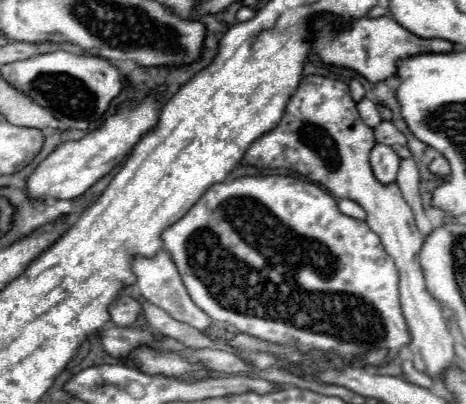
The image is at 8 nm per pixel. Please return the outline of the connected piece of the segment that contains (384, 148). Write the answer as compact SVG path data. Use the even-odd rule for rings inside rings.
M378 143L378 145L374 145L374 149L370 153L370 165L372 165L372 171L378 181L390 183L396 179L400 157L392 147Z

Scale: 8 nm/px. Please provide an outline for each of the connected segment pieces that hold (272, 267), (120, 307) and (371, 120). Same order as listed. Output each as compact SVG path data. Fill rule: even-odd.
M258 175L258 177L238 177L230 183L216 183L200 197L200 201L180 221L170 225L162 233L162 243L164 249L170 253L172 261L176 263L178 273L192 301L202 311L206 311L214 321L228 323L240 333L248 333L252 337L260 337L276 345L296 345L296 349L312 349L314 353L332 353L332 357L338 357L342 361L352 361L352 357L360 357L360 353L368 353L368 349L388 349L388 363L392 363L398 357L400 349L406 347L408 341L412 339L398 301L398 271L394 267L394 261L386 255L380 237L370 231L366 221L358 221L340 213L336 199L310 181L302 181L290 175Z
M120 295L110 307L108 307L108 313L110 313L110 321L118 327L132 327L136 323L136 317L140 315L142 307L136 299L132 297L126 297L126 295Z
M366 97L358 103L358 113L360 113L362 121L364 121L368 127L376 127L376 125L382 121L380 113L376 111L376 105L374 105L370 99L366 99Z

